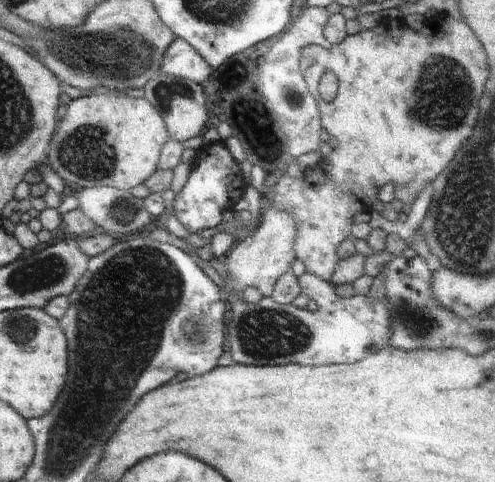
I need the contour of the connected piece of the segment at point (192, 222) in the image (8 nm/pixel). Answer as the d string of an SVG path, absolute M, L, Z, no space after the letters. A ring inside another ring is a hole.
M223 142L203 145L196 151L195 159L182 191L173 201L178 220L185 226L190 234L196 230L208 230L221 224L222 210L232 208L244 196L246 181L242 176L240 165L237 163Z

